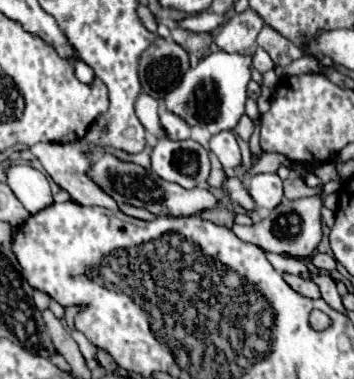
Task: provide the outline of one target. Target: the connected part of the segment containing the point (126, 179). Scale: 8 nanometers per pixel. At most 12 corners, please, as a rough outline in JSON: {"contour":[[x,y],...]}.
{"contour":[[103,154],[89,176],[113,200],[155,216],[197,216],[217,206],[153,170]]}

